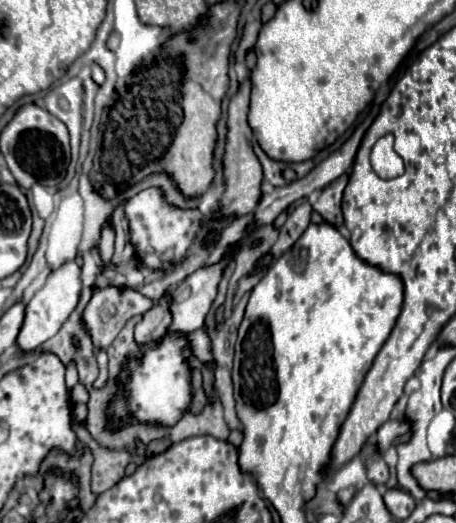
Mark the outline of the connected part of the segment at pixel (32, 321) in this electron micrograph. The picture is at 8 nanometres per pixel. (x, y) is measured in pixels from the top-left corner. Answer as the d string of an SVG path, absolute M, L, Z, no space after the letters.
M75 262L63 264L61 268L53 270L47 276L45 286L31 298L31 302L25 308L25 320L21 326L21 332L17 336L17 348L21 352L33 352L37 346L41 346L45 340L57 334L61 324L67 320L67 316L73 312L77 300L79 300L79 290L81 290L81 280L79 280L79 266Z

